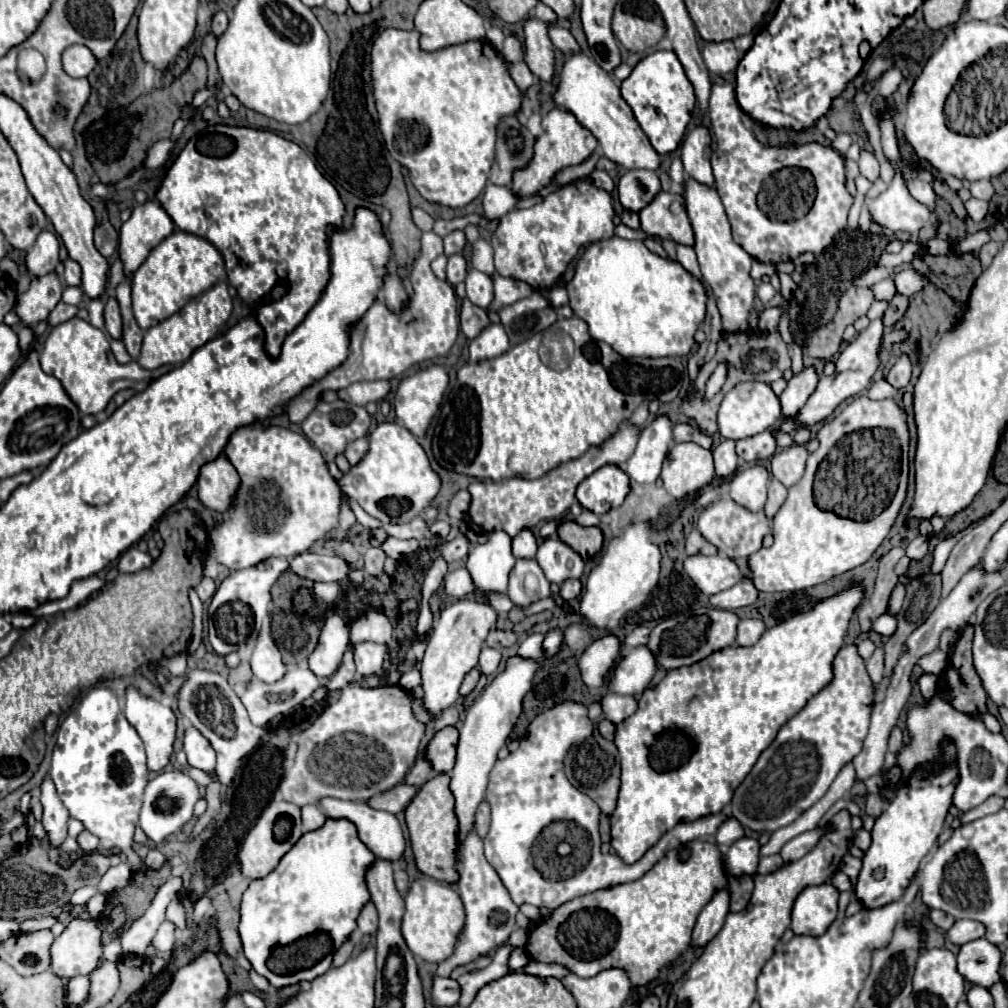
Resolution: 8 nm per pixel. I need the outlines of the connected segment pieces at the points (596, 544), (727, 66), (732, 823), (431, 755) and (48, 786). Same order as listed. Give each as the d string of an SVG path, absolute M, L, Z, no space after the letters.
M565 520L557 528L557 536L561 542L571 546L583 560L595 556L603 546L603 534L599 528L579 526L575 520Z
M731 40L725 42L707 42L703 46L703 60L713 74L727 74L733 72L741 60L739 52L735 50Z
M727 818L719 828L717 828L717 834L715 834L715 840L719 846L731 846L735 840L739 840L743 836L743 826L735 820L735 818Z
M447 726L439 730L427 746L427 758L437 772L451 772L455 766L455 746L459 744L459 730L455 726Z
M45 778L41 784L41 804L43 804L43 826L53 846L59 846L67 838L67 808L63 806L55 784Z

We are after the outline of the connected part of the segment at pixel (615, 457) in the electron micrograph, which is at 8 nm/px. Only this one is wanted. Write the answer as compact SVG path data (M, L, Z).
M625 420L619 426L619 430L613 436L609 436L601 446L591 446L583 456L555 466L551 472L547 472L541 478L535 478L535 480L511 478L511 480L501 480L501 482L475 480L475 482L471 482L467 488L471 494L467 522L471 526L479 526L483 532L505 530L513 538L515 534L519 534L519 530L525 530L527 526L531 526L531 530L533 530L543 520L555 520L555 518L561 520L563 514L569 510L569 506L575 502L577 486L605 464L623 466L629 460L629 456L633 454L639 434L641 434L641 428L631 424L629 420Z

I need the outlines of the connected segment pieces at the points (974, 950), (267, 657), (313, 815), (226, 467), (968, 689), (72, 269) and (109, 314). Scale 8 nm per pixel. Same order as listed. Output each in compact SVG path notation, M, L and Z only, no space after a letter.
M985 938L967 942L957 954L957 970L971 984L991 988L999 976L1001 950Z
M263 630L263 634L257 638L251 656L251 668L259 680L279 680L283 678L283 674L287 674L287 666L281 660L281 652L267 630Z
M303 806L301 812L303 812L303 830L305 832L321 828L323 822L327 820L327 816L319 810L319 806Z
M219 454L215 460L205 462L197 476L197 494L199 500L217 512L225 512L231 506L231 496L239 486L239 476L225 454Z
M967 626L965 630L961 630L959 640L949 654L949 666L943 674L943 680L945 686L951 690L951 694L955 694L951 704L957 710L967 714L983 714L987 694L973 668L971 644L973 644L973 628Z
M71 258L65 260L63 280L65 280L65 284L69 284L69 286L79 286L79 284L81 284L81 266L79 266L75 260L71 260Z
M109 298L105 304L105 332L115 338L121 340L121 312L119 312L119 304L115 298Z

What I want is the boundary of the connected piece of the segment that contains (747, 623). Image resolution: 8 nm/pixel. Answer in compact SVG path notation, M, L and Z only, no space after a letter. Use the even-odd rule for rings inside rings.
M741 620L737 626L737 646L753 646L761 634L765 632L765 626L761 620Z

